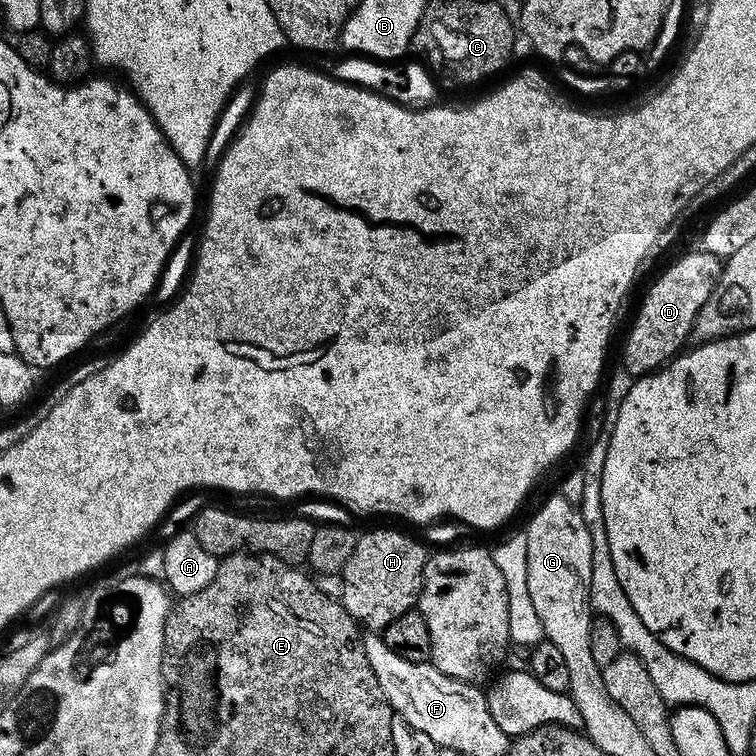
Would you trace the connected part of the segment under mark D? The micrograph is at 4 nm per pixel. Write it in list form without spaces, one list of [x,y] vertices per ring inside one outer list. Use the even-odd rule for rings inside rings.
[[[703,250],[688,252],[685,256],[678,257],[649,286],[648,293],[645,294],[644,301],[641,302],[640,309],[637,310],[636,317],[632,320],[632,329],[629,330],[628,337],[624,340],[624,368],[629,372],[629,377],[639,378],[648,375],[649,372],[656,371],[658,368],[663,368],[673,356],[677,355],[689,343],[694,318],[698,318],[698,310],[702,310],[706,298],[710,298],[710,294],[720,277],[721,267],[722,260],[719,256]]]

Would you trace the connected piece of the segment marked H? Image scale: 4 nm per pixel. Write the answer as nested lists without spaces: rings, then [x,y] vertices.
[[[372,528],[369,532],[361,531],[356,538],[354,554],[350,554],[350,562],[346,562],[342,573],[343,593],[339,601],[356,621],[357,625],[368,627],[368,630],[383,630],[394,622],[394,618],[402,618],[402,614],[413,611],[420,603],[420,591],[424,589],[424,567],[430,555],[420,540],[399,532],[396,528]]]

